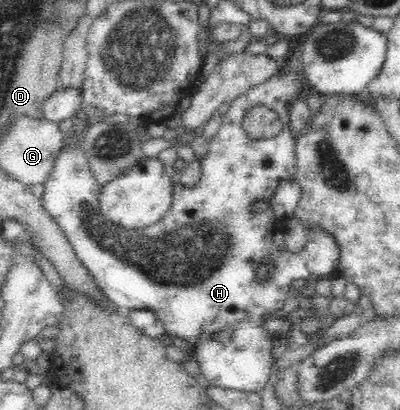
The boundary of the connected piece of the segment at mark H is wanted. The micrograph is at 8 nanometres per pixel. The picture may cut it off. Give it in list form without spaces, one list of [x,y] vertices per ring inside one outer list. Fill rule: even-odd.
[[[297,43],[288,53],[287,60],[280,63],[275,75],[229,102],[231,107],[222,116],[222,125],[209,141],[207,155],[200,161],[202,174],[199,181],[189,187],[180,181],[175,182],[169,211],[149,227],[126,229],[106,220],[99,203],[101,185],[92,176],[83,149],[67,148],[68,133],[65,133],[66,145],[61,156],[55,161],[49,179],[43,183],[44,209],[65,232],[75,248],[77,258],[91,270],[97,286],[107,294],[107,298],[125,313],[134,309],[154,311],[164,323],[166,338],[175,336],[187,342],[192,355],[195,355],[198,373],[206,377],[209,383],[227,389],[259,392],[269,383],[269,375],[273,373],[275,337],[269,329],[265,329],[267,319],[273,317],[273,311],[281,311],[286,305],[291,305],[289,285],[294,279],[314,280],[335,276],[341,263],[339,242],[323,227],[309,229],[301,251],[292,253],[287,250],[283,233],[289,218],[280,219],[273,207],[277,187],[295,180],[297,173],[298,139],[291,128],[291,111],[293,102],[305,100],[308,86],[302,55],[303,46]],[[255,103],[275,109],[285,123],[285,129],[271,140],[251,140],[241,128],[245,109]],[[257,199],[264,205],[263,211],[252,209],[251,205]],[[269,254],[275,258],[275,273],[271,279],[267,279],[267,283],[257,283],[253,279],[252,269]]]

